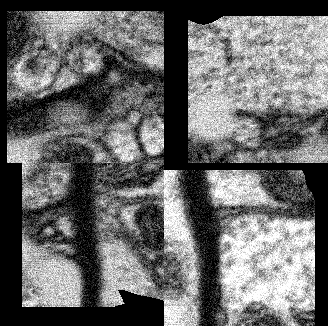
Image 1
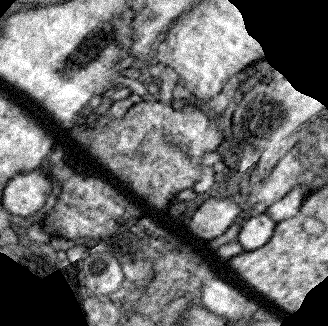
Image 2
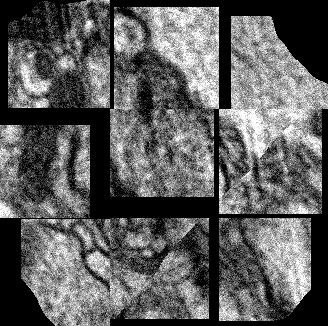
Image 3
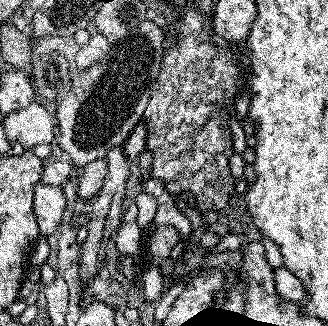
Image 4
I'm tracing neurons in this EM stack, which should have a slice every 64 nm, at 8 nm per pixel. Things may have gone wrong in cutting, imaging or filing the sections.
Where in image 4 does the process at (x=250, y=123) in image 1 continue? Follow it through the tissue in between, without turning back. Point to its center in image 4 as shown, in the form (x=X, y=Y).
(x=233, y=16)

